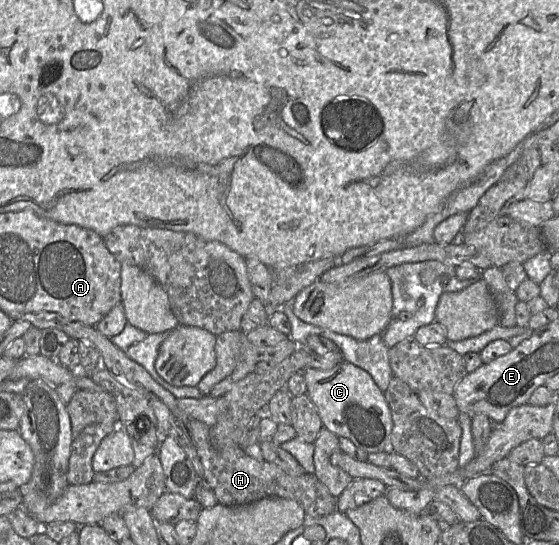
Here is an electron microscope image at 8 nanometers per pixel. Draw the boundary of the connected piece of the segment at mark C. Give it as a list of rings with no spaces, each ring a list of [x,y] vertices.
[[[342,361],[328,370],[306,368],[303,376],[306,394],[315,405],[325,428],[338,437],[349,439],[369,454],[390,451],[393,428],[391,411],[384,392],[368,372]]]

